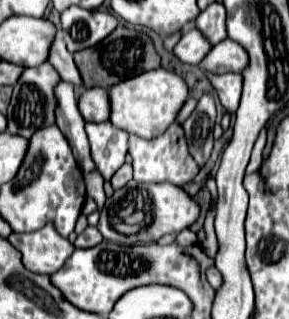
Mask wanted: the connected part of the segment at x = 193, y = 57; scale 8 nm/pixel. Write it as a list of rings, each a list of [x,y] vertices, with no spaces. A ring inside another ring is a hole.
[[[191,29],[181,35],[179,43],[173,47],[173,53],[179,61],[183,61],[187,65],[199,65],[199,59],[203,59],[203,55],[209,49],[211,49],[211,43],[207,43],[207,39],[203,39],[203,35],[199,35],[199,31]]]

